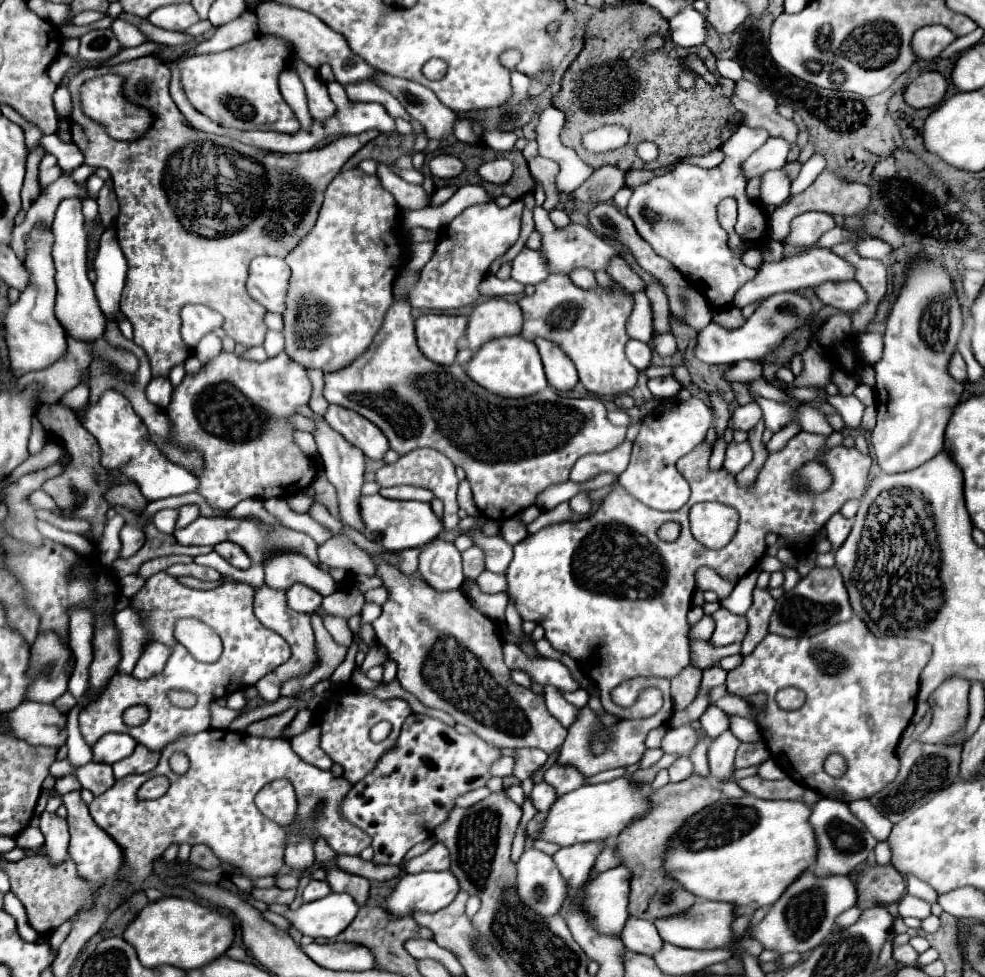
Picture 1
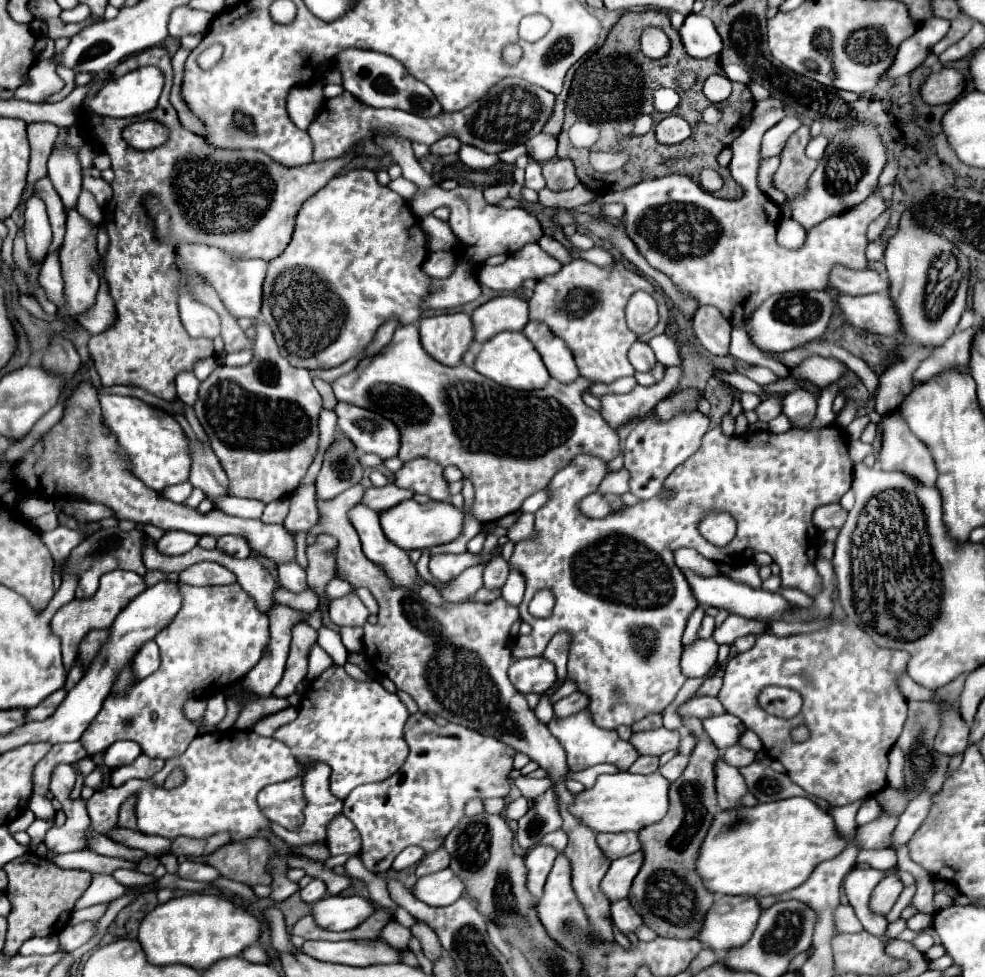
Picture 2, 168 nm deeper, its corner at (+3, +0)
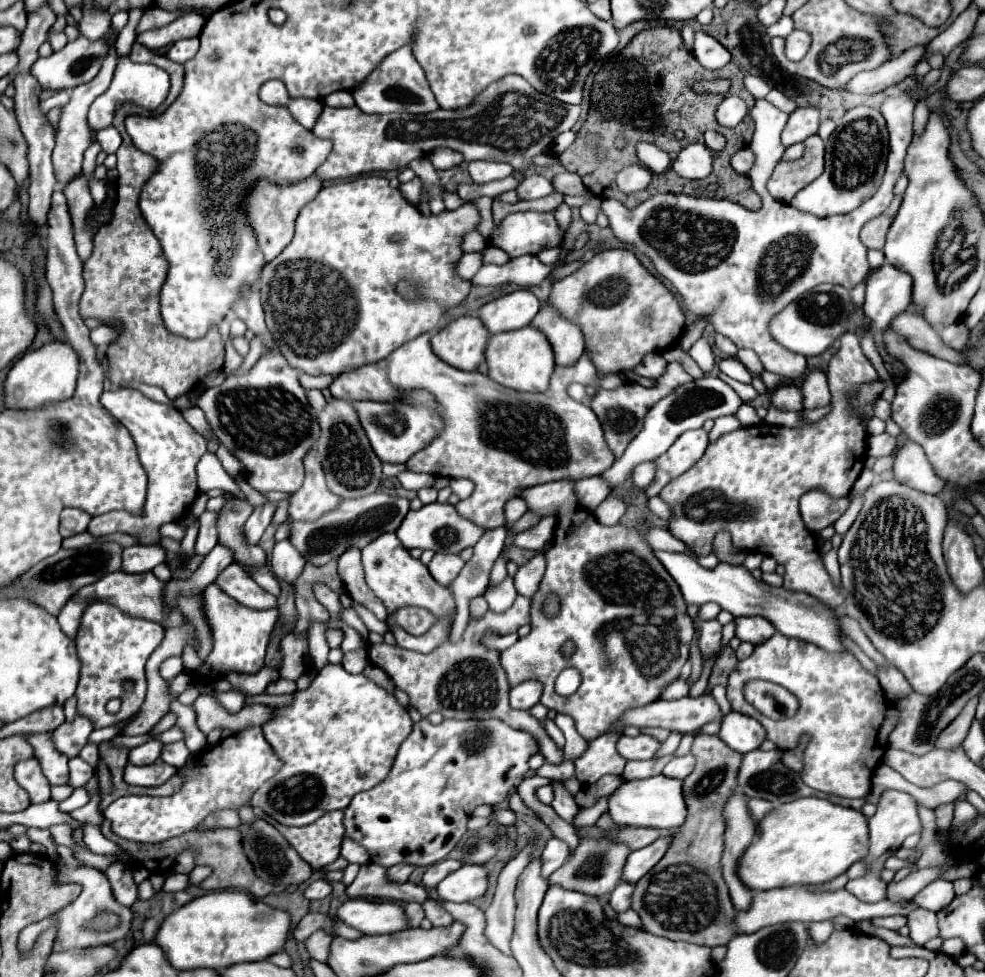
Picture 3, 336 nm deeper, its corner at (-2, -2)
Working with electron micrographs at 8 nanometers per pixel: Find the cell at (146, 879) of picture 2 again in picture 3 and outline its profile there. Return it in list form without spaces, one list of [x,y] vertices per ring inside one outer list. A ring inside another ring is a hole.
[[[53,824],[53,826],[49,826],[49,832],[51,832],[51,836],[55,838],[55,842],[73,848],[73,840],[71,840],[71,826],[67,826],[67,824]]]

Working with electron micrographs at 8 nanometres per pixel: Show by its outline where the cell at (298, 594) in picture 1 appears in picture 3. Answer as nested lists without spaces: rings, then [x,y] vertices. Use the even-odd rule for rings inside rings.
[[[287,540],[275,542],[273,554],[271,554],[271,570],[277,578],[281,578],[285,582],[295,582],[299,578],[303,566],[305,566],[305,562],[303,562],[303,558],[299,558],[299,554],[291,546],[291,542],[287,542]]]

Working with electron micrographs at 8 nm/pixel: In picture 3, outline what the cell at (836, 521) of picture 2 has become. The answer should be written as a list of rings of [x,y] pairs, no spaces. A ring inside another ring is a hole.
[[[819,488],[807,490],[807,494],[803,494],[803,498],[799,500],[801,518],[807,530],[811,530],[813,534],[821,532],[829,524],[835,524],[837,518],[843,516],[847,506],[849,498],[831,498],[827,492]]]

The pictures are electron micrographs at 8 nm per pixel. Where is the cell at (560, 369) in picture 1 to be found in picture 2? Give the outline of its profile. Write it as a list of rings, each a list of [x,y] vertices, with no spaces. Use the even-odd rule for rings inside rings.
[[[528,322],[522,332],[534,344],[534,348],[542,356],[542,360],[554,380],[558,380],[562,384],[570,384],[580,376],[570,348],[558,336],[554,336],[546,328],[546,324]]]

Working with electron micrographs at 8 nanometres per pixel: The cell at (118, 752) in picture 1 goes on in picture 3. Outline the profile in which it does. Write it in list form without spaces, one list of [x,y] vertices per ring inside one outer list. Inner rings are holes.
[[[149,740],[137,748],[131,750],[129,754],[129,762],[131,764],[153,764],[159,756],[161,756],[161,750],[163,750],[163,742],[161,740]]]

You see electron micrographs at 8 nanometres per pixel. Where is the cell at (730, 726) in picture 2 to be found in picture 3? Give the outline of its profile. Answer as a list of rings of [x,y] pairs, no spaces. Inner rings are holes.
[[[731,712],[723,718],[721,724],[721,732],[719,738],[733,748],[735,752],[747,754],[755,748],[759,748],[765,740],[765,728],[751,716],[739,714],[739,712]]]

